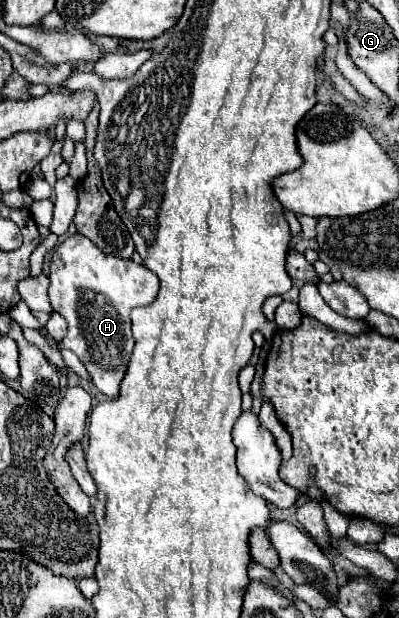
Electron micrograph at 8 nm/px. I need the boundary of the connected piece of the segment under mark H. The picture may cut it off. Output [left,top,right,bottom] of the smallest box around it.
[50,234,158,398]

